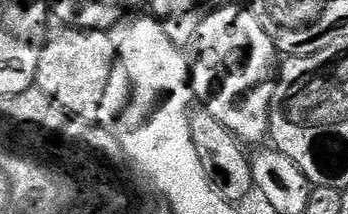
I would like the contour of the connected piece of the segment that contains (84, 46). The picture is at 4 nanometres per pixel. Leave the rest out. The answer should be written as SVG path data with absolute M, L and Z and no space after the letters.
M61 27L54 37L52 34L46 40L37 72L36 88L42 89L44 96L58 109L64 109L81 121L106 127L116 126L116 121L130 108L130 98L133 96L133 84L127 75L127 67L123 67L121 57L115 51L112 36L100 29L76 27Z

